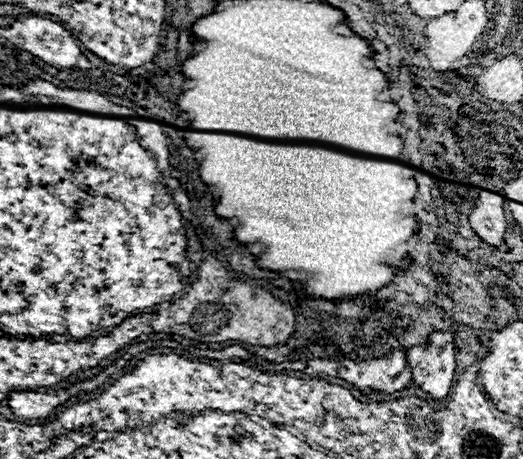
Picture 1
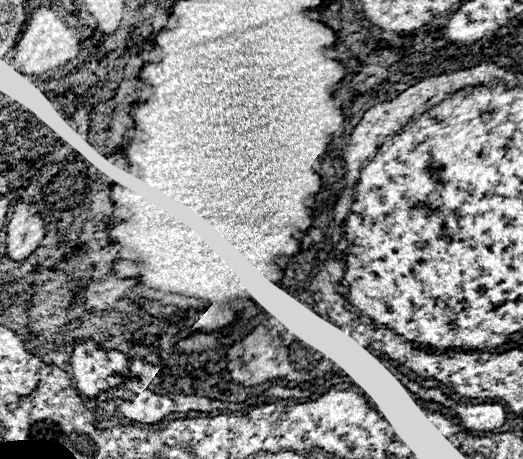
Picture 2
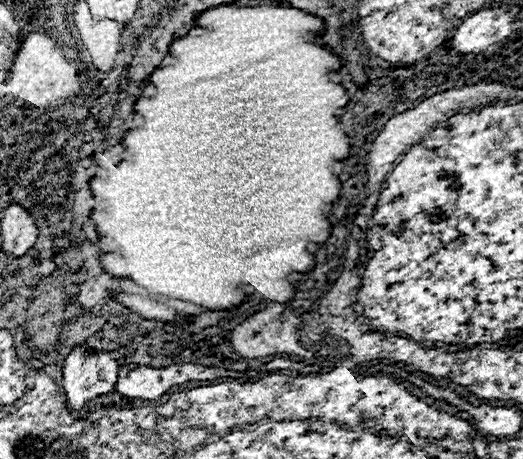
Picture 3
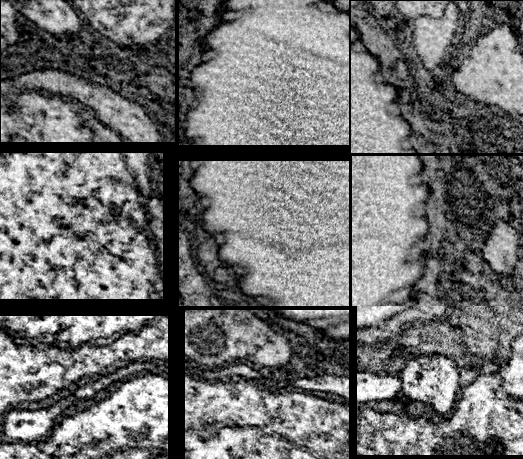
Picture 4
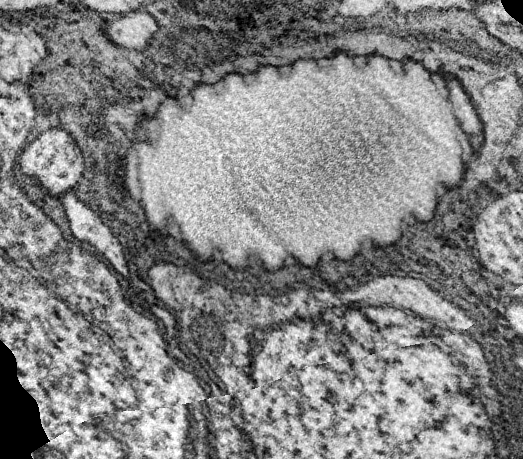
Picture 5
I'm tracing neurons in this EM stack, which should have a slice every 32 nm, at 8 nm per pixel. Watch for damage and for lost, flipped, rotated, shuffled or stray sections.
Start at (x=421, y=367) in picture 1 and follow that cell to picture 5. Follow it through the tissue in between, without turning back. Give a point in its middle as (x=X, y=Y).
(x=54, y=158)

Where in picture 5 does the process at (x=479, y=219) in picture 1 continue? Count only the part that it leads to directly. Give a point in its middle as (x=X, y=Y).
(x=131, y=31)

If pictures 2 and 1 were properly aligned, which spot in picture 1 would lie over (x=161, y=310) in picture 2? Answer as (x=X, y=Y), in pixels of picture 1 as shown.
(x=376, y=307)

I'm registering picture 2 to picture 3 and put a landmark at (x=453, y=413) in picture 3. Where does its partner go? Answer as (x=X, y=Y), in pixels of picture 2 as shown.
(x=439, y=408)

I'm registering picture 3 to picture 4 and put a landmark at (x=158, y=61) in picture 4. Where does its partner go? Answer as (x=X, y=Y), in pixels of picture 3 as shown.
(x=374, y=80)

